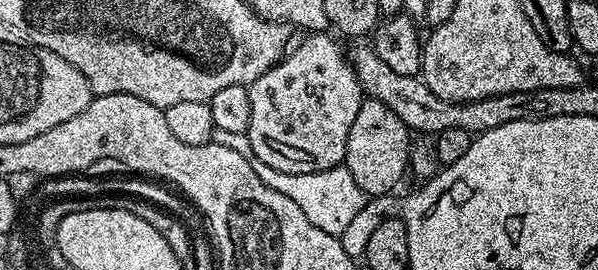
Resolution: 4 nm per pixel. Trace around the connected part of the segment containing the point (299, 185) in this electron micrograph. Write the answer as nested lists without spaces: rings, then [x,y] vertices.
[[[215,129],[213,144],[220,147],[232,147],[232,151],[240,151],[240,155],[244,155],[244,159],[248,159],[252,171],[256,171],[256,175],[260,175],[260,179],[264,179],[264,183],[268,183],[268,187],[280,191],[280,195],[288,195],[288,199],[292,199],[292,203],[296,203],[296,207],[300,207],[300,211],[304,211],[304,215],[311,223],[316,223],[316,227],[320,227],[320,231],[342,235],[342,232],[361,215],[362,208],[368,204],[366,194],[360,191],[360,187],[356,187],[356,179],[352,179],[352,171],[348,171],[345,164],[332,167],[328,171],[285,173],[276,171],[276,167],[268,167],[268,163],[260,163],[260,159],[256,159],[256,151],[252,151],[250,140],[247,139],[245,133]]]

